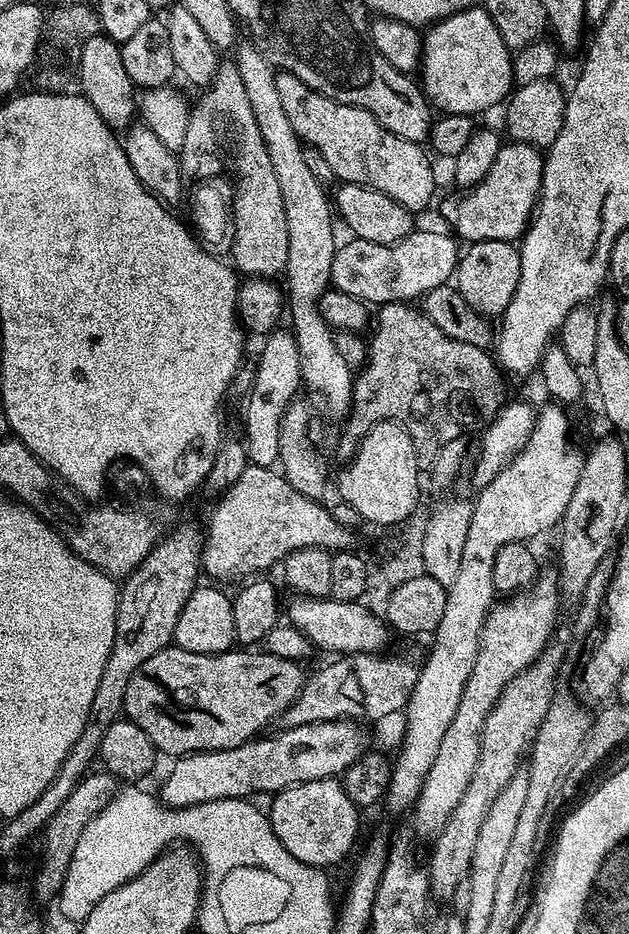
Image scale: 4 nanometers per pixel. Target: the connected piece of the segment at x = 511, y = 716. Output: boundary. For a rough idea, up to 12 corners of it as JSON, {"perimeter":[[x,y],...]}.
{"perimeter":[[568,632],[504,687],[470,786],[433,839],[429,891],[467,879],[478,831],[558,694]]}

